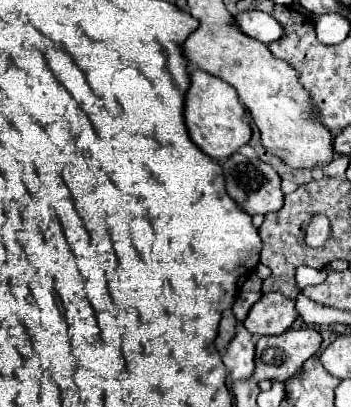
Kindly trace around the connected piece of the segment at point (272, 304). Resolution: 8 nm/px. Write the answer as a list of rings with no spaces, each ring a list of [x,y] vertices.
[[[269,293],[253,305],[243,325],[251,335],[257,337],[281,335],[281,331],[287,331],[297,317],[299,313],[295,309],[295,301],[289,301],[281,293]]]

